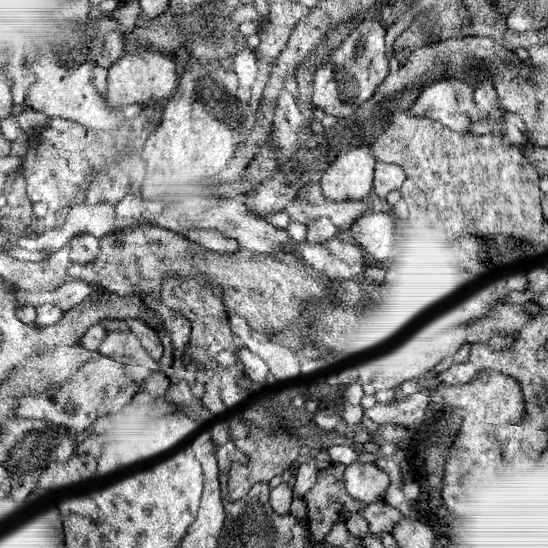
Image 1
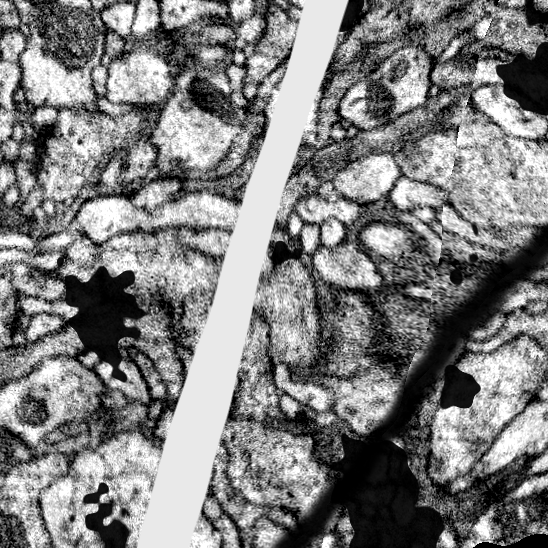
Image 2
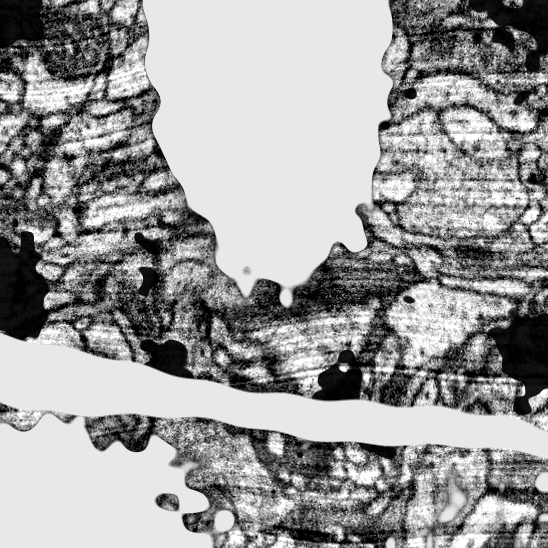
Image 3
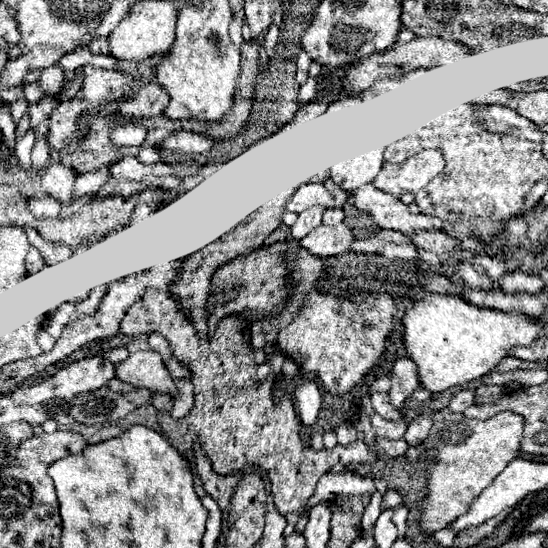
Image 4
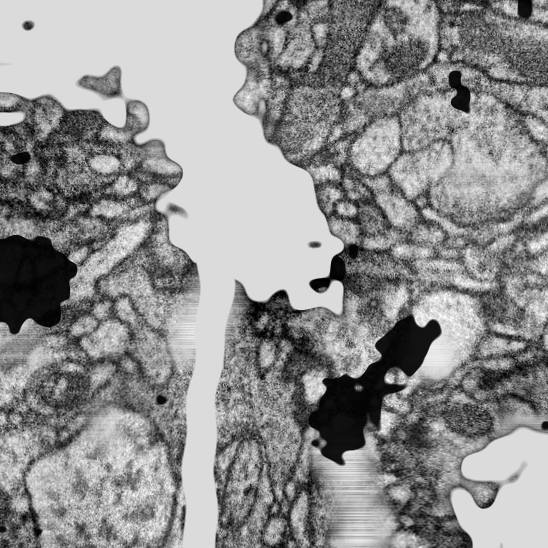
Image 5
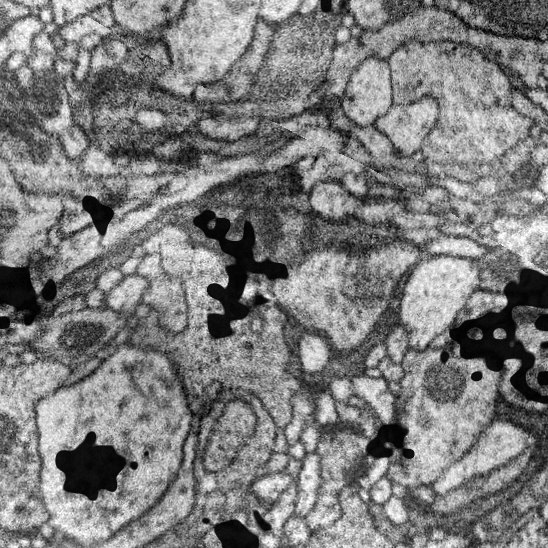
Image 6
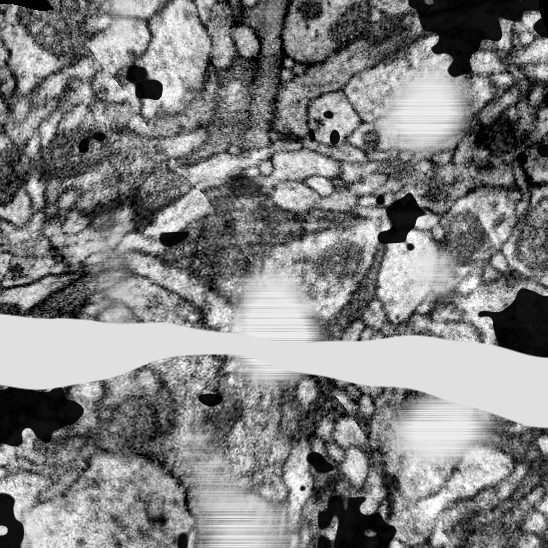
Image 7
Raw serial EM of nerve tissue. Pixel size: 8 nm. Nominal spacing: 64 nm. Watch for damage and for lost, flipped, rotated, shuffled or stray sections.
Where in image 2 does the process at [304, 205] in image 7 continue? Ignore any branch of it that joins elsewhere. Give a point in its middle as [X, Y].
[350, 267]

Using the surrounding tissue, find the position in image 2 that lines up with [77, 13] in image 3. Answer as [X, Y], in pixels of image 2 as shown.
[71, 0]

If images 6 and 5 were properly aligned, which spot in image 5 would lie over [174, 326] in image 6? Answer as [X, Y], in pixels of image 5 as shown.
[161, 374]

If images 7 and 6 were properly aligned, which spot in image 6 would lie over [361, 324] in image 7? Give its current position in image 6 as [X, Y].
[379, 353]

